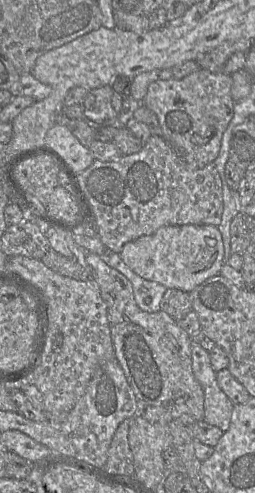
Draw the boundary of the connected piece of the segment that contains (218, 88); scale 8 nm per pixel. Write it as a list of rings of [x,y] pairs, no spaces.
[[[200,68],[182,79],[154,81],[149,85],[141,104],[156,114],[162,136],[188,163],[205,167],[217,158],[223,133],[234,114],[236,102],[231,96],[231,87],[231,75]]]

